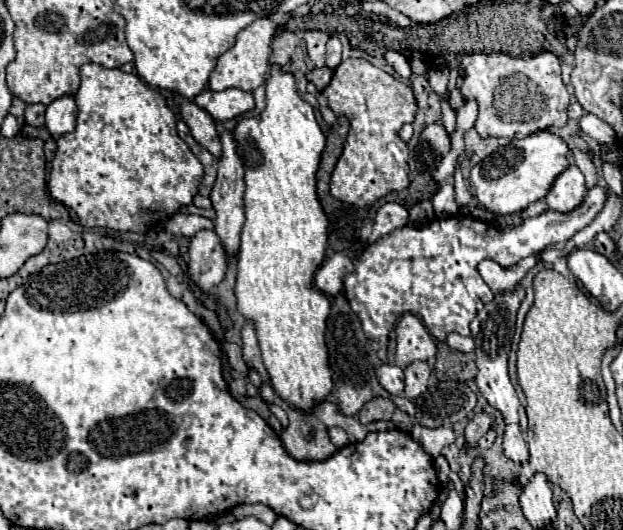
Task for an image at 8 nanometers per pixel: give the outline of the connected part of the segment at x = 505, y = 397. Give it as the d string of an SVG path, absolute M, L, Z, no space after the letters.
M514 288L512 292L504 292L504 294L496 294L494 300L490 304L486 304L486 312L488 318L480 324L480 332L474 336L476 340L476 366L478 366L478 374L476 374L476 386L480 390L480 394L488 400L488 404L502 416L506 430L504 430L504 454L514 460L516 464L526 464L528 462L528 444L524 442L522 434L520 434L520 422L518 422L518 410L520 410L520 400L516 396L516 390L510 382L508 376L508 352L510 352L510 342L514 336L514 324L516 324L516 312L518 306L524 298L524 288Z

